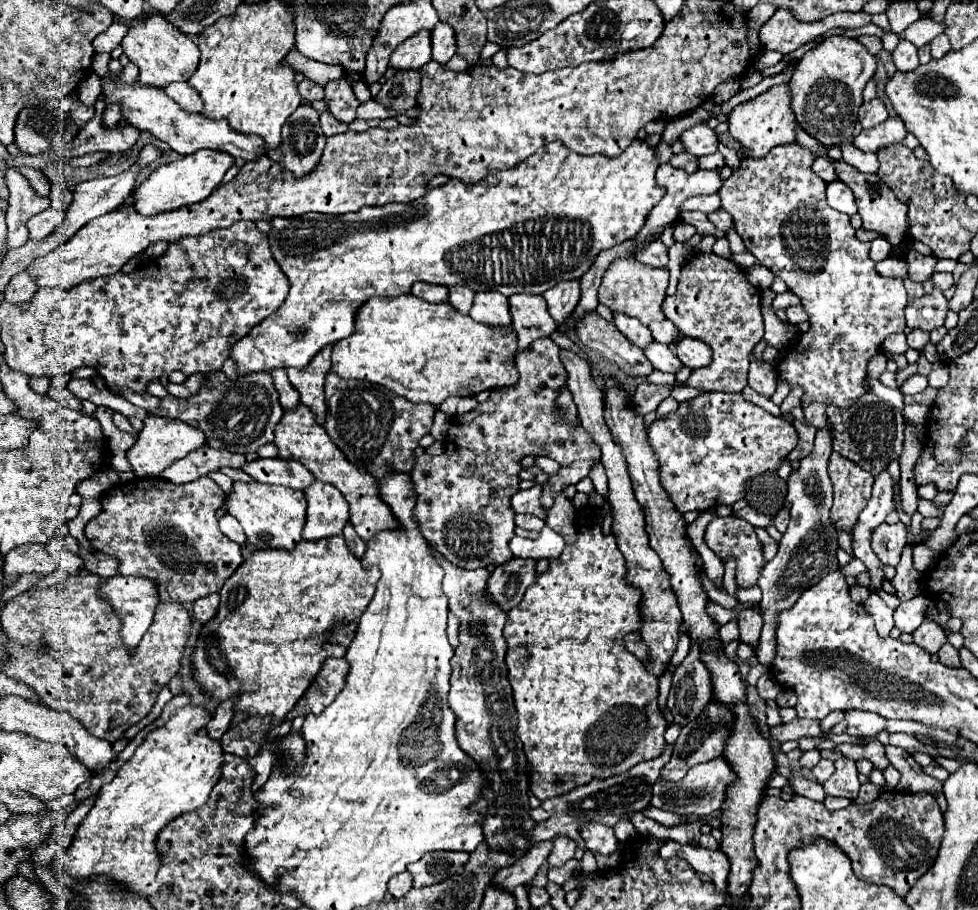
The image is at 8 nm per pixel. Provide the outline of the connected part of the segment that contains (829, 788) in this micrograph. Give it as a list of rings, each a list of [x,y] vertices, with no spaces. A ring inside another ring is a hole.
[[[840,757],[834,763],[834,773],[832,777],[822,785],[826,795],[832,797],[848,797],[854,799],[858,795],[860,789],[860,781],[858,781],[858,771],[856,771],[856,763],[852,759]]]

